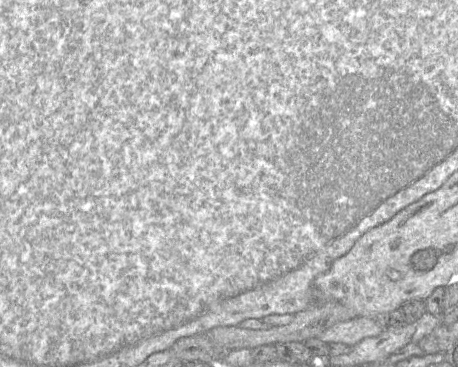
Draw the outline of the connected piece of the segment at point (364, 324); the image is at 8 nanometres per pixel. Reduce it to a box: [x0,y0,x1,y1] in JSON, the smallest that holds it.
[317,317,382,347]

